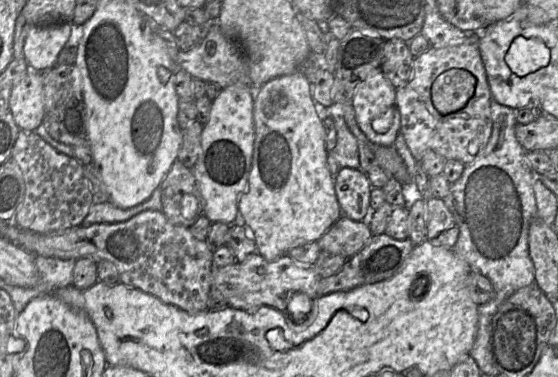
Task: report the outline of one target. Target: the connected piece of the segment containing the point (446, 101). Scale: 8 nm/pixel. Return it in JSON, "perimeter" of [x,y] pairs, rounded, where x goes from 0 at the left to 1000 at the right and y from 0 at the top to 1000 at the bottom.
{"perimeter":[[[833,183],[797,188],[774,223],[776,281],[792,305],[826,292],[849,252],[853,220],[853,207]]]}

